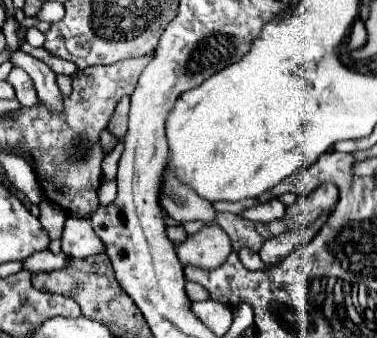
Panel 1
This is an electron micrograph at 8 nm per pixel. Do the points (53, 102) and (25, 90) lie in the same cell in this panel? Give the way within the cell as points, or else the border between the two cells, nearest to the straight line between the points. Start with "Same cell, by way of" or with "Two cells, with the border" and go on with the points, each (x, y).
Two cells, with the border (14, 67), (23, 68), (30, 75), (30, 78), (32, 78), (33, 83), (36, 85), (39, 101)

